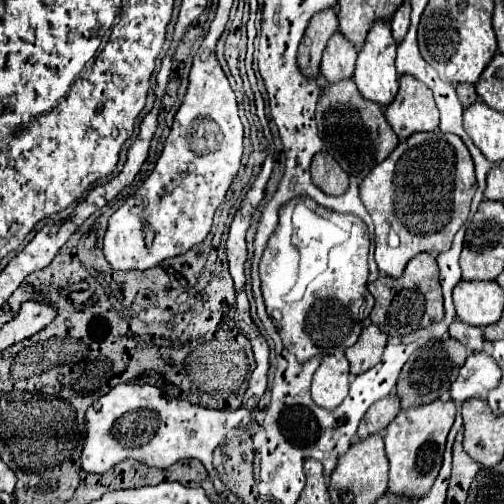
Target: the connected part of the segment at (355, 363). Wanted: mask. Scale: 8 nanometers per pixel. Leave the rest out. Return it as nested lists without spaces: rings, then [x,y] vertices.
[[[375,323],[365,327],[365,331],[361,333],[361,339],[353,347],[347,349],[351,373],[361,375],[373,365],[377,365],[381,361],[385,343],[387,343],[387,335]]]

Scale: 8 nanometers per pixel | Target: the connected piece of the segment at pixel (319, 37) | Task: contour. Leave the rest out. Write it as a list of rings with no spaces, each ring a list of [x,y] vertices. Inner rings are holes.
[[[323,9],[313,15],[313,19],[307,25],[307,31],[299,45],[299,67],[309,77],[317,77],[321,55],[327,47],[329,37],[337,31],[337,13],[335,9]]]

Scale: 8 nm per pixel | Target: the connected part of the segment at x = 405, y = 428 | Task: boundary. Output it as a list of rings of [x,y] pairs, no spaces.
[[[435,399],[421,407],[401,409],[397,417],[385,429],[385,451],[389,459],[389,491],[395,495],[405,495],[409,499],[419,499],[429,491],[429,485],[439,475],[445,451],[447,433],[455,421],[457,403],[447,399]]]

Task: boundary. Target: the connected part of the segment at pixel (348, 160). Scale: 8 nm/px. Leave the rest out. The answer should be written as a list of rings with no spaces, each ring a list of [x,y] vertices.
[[[343,79],[339,83],[329,83],[317,103],[317,125],[323,139],[323,151],[329,151],[343,167],[345,173],[355,177],[365,177],[373,167],[377,167],[399,143],[397,135],[391,131],[381,107],[373,101],[361,97],[353,79]]]

